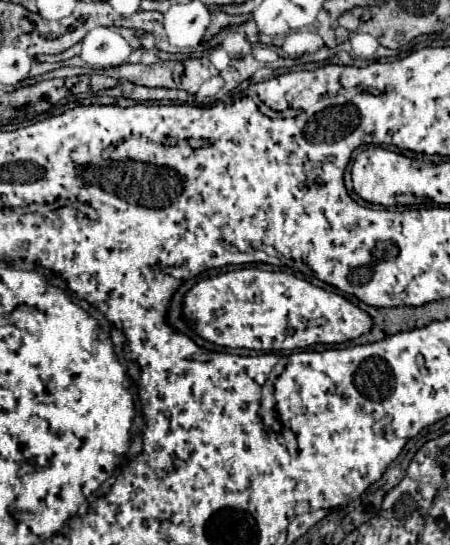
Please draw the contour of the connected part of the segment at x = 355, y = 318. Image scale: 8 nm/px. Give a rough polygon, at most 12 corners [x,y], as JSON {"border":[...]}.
{"border":[[289,273],[199,279],[183,319],[219,347],[345,343],[365,311]]}

